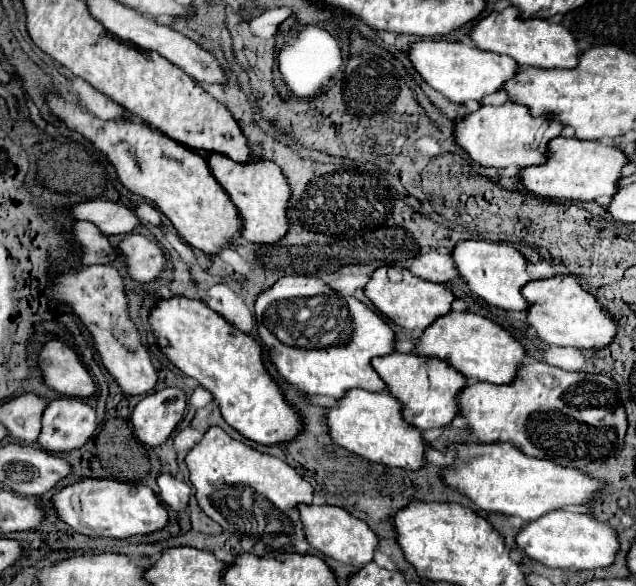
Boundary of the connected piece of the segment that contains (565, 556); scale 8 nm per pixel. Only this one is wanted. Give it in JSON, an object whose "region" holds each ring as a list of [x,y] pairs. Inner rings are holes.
{"region":[[[552,511],[540,519],[524,525],[516,537],[516,543],[530,559],[544,563],[546,567],[558,569],[602,569],[610,567],[620,551],[618,531],[608,523],[602,523],[590,515],[570,513],[570,511]]]}

